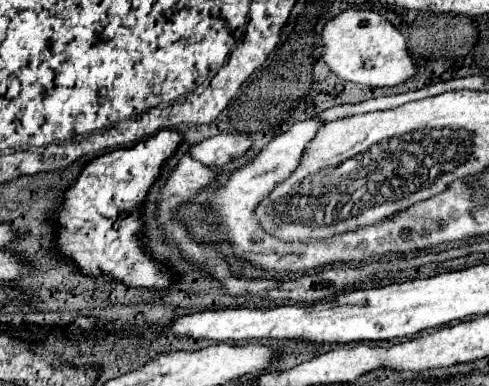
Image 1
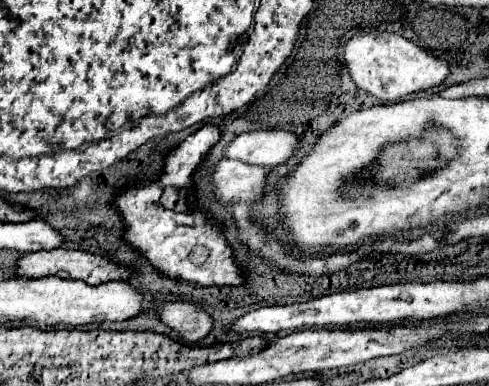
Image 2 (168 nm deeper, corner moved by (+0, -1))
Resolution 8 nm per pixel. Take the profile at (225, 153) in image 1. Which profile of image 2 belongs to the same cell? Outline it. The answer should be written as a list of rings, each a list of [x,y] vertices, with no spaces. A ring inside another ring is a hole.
[[[252,130],[238,134],[224,150],[226,158],[256,166],[276,166],[292,156],[296,136],[284,130]]]

